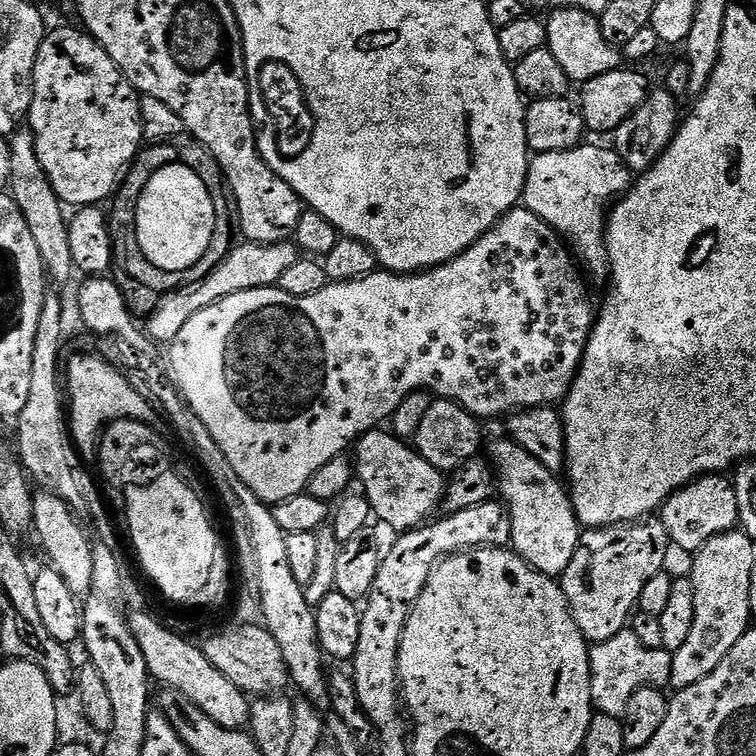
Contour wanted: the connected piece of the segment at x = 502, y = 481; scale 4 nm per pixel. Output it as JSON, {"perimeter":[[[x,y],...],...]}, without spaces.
{"perimeter":[[[510,438],[492,444],[490,463],[498,496],[512,519],[511,551],[523,558],[535,572],[544,576],[563,576],[582,535],[582,525],[572,509],[572,497],[565,485],[538,458],[526,454]]]}

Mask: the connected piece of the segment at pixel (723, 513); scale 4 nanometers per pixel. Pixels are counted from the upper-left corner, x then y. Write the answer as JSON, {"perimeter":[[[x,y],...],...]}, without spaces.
{"perimeter":[[[724,474],[699,476],[687,488],[679,488],[660,505],[658,519],[662,526],[666,526],[666,534],[673,549],[681,548],[684,552],[695,554],[702,546],[706,546],[706,542],[710,542],[710,538],[718,538],[739,525],[740,511],[735,483]]]}

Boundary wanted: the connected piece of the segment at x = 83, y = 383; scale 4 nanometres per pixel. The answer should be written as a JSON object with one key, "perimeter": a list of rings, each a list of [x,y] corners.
{"perimeter":[[[95,354],[73,355],[67,362],[66,400],[70,405],[70,435],[81,461],[97,459],[100,434],[116,420],[140,420],[151,428],[161,427],[161,413],[135,392],[125,373]]]}

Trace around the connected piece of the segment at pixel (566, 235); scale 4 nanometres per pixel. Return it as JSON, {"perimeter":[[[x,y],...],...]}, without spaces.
{"perimeter":[[[581,142],[577,148],[558,154],[533,155],[528,162],[522,204],[559,234],[586,272],[588,267],[590,275],[607,277],[606,213],[613,201],[628,190],[630,173],[615,147],[599,148],[588,143]]]}

